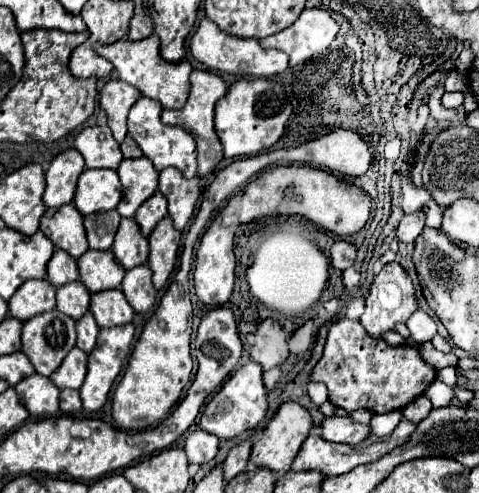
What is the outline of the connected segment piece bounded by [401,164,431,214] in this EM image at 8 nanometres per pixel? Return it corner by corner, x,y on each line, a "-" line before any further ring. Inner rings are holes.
405,164
405,176
403,176
403,184
401,184
401,188
403,188
403,212
413,214
413,212
421,210
431,196
427,194
427,190
415,186
415,180
407,174
407,168
409,166

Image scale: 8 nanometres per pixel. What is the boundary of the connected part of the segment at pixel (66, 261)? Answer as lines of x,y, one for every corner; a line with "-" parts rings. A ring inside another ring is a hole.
55,250
55,254
51,256
49,264
47,264
47,280
59,288
65,284
65,280
73,282
77,280
77,266
75,266
75,258
71,258
67,252
63,250

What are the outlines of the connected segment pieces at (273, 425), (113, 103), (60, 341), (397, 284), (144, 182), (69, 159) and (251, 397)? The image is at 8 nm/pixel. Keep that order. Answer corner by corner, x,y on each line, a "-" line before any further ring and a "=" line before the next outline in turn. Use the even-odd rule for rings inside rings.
297,402
281,404
275,418
261,432
261,438
253,444
251,462
257,464
257,466
263,466
263,468
271,468
273,472
287,472
293,458
297,456
303,440
309,436
311,428
313,428
313,420
311,420
309,412
301,404
297,404
=
109,80
99,94
99,104
107,114
109,128
117,142
123,142
127,134
127,114
139,96
141,94
135,86
121,80
=
59,310
33,316
21,330
21,352
31,360
41,376
59,368
63,358
75,346
75,320
=
391,262
391,264
385,264
383,270
373,280
373,286
371,286
367,304
365,304
365,312
361,316
361,324
371,336
381,336
381,332
385,330
395,330
397,322
407,322
407,318
415,310
417,310
415,288
407,272
403,270
403,266
399,262
=
141,156
135,160
123,160
117,174
123,184
123,198
117,204
117,212
125,218
133,218
137,208
155,194
159,178
157,170
145,156
=
75,148
57,154
45,174
45,192
43,192
45,206
59,208
69,204
75,196
77,178
83,170
85,170
83,156
=
247,362
207,402
199,426
205,432
215,434
217,438
235,438
241,432
255,428
265,418
265,412
267,412
267,392
263,388
261,366
257,362

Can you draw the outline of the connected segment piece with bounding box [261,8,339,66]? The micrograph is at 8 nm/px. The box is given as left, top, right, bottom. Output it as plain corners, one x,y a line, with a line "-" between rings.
305,8
299,20
279,34
261,40
263,48
275,48
289,56
289,66
297,66
307,58
329,48
339,32
339,24
321,8

